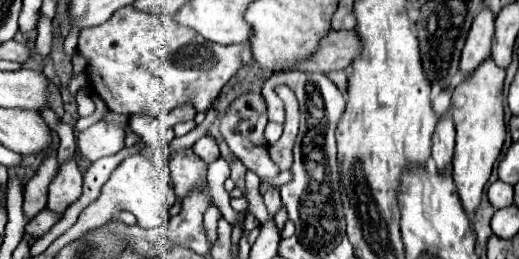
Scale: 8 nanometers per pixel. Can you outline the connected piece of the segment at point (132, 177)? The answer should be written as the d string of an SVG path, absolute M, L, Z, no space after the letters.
M142 150L126 156L118 168L112 172L110 180L104 184L102 194L98 196L98 200L94 200L88 208L82 210L78 222L86 224L86 230L102 226L104 222L108 222L108 218L112 218L114 212L118 210L128 210L138 218L138 226L142 228L158 228L162 226L162 220L170 220L170 208L174 206L176 196L172 192L172 186L168 180L160 178L160 174L154 170L150 158L144 156Z

